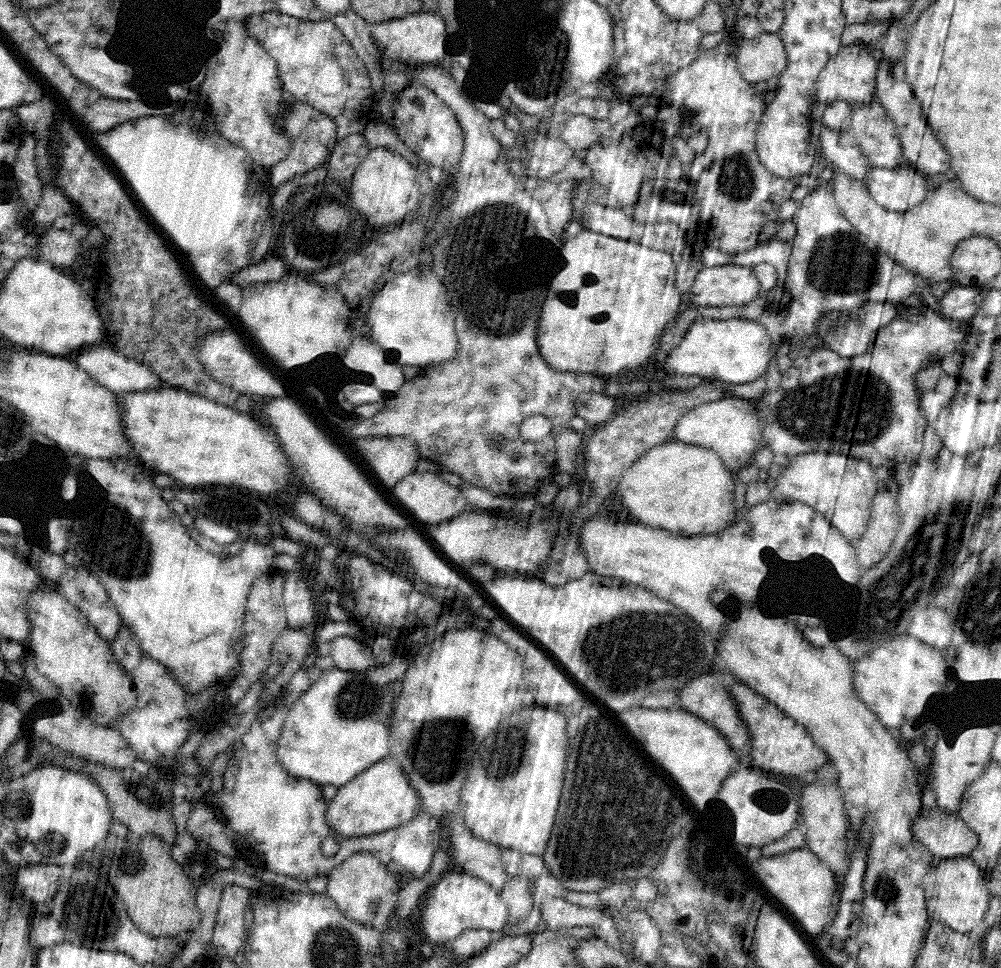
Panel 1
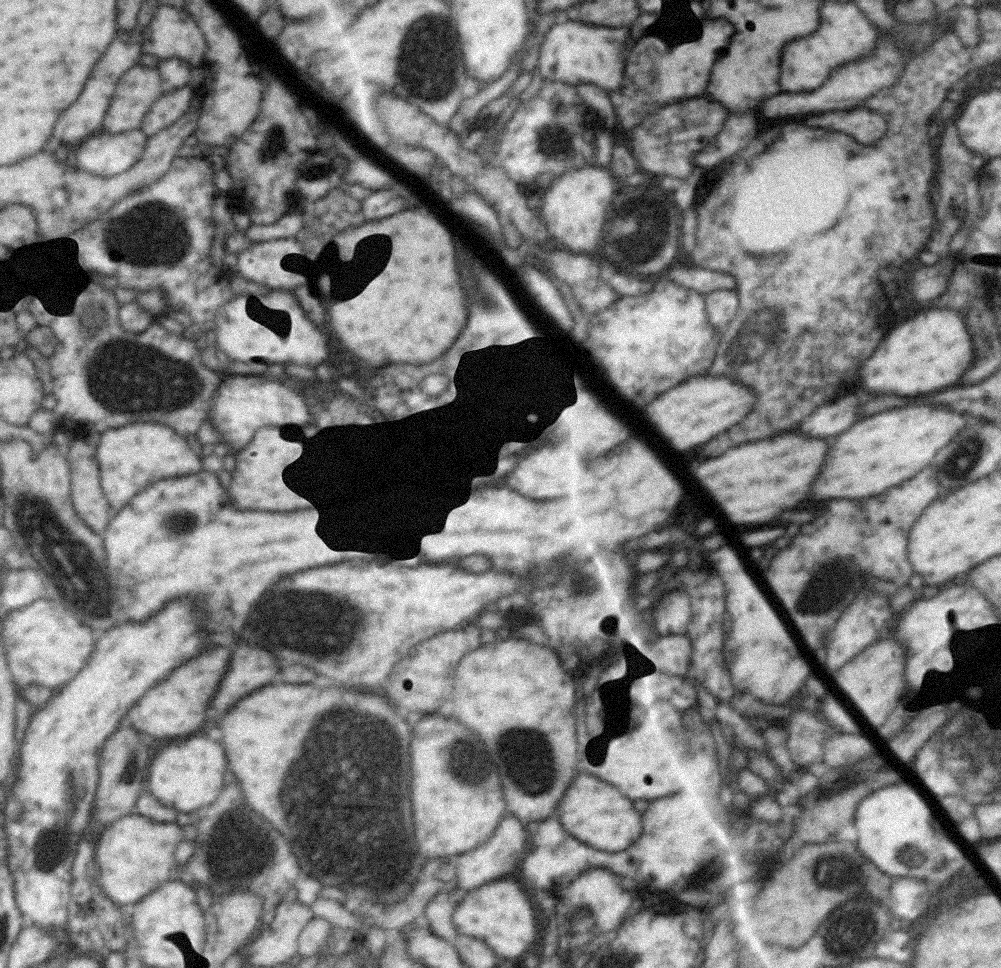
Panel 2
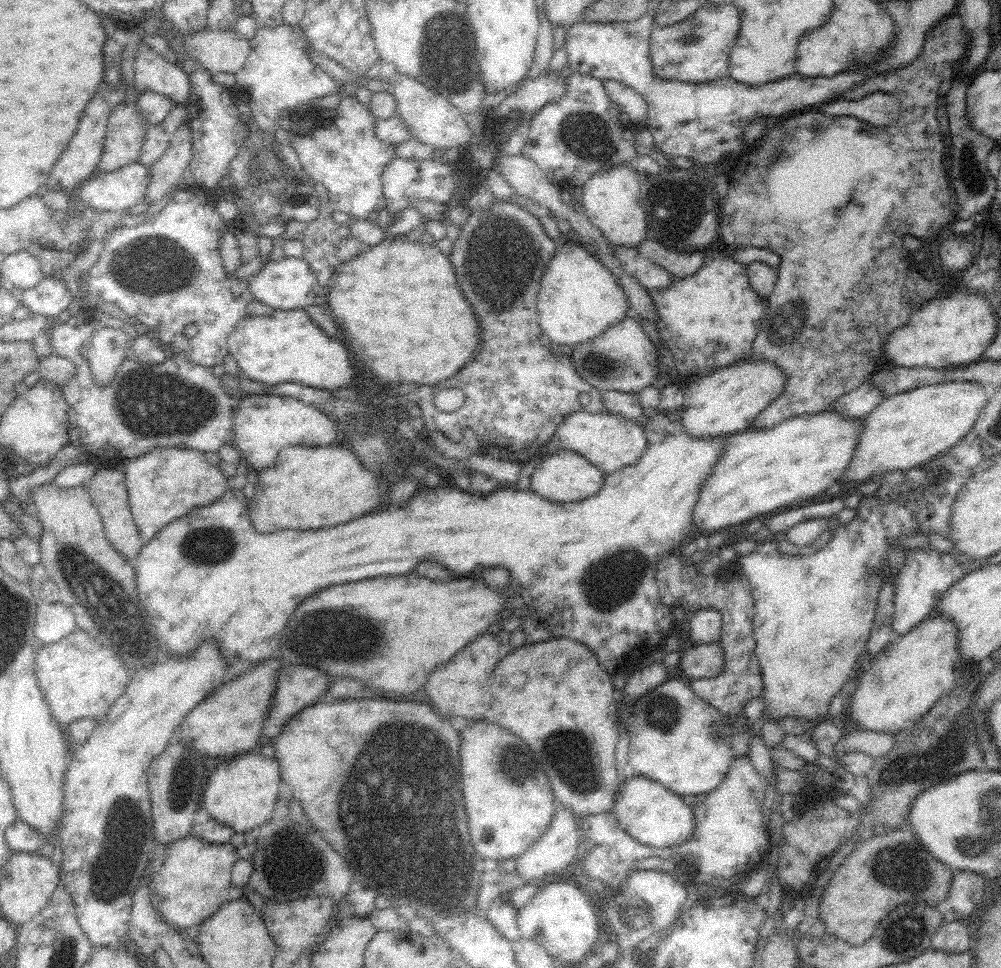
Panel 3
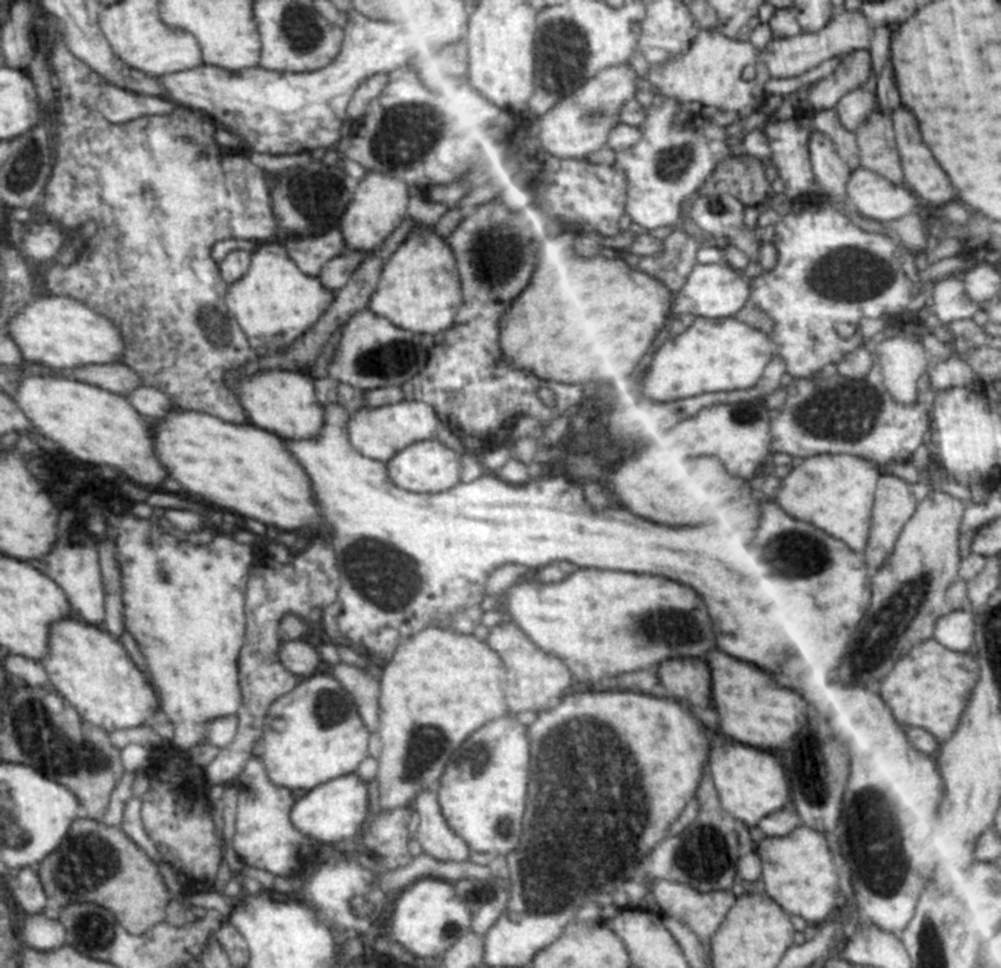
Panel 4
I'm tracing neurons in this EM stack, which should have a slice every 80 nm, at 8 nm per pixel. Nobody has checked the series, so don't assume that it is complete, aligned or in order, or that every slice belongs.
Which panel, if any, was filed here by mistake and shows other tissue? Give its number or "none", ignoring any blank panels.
none

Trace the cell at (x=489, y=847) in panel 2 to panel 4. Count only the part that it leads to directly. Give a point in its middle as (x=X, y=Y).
(x=436, y=840)

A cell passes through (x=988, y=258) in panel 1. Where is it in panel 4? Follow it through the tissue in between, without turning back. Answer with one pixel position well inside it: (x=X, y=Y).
(x=982, y=282)

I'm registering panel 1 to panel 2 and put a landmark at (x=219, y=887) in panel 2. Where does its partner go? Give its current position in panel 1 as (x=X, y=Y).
(x=740, y=890)

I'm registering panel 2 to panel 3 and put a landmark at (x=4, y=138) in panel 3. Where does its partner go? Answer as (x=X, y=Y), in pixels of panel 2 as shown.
(x=10, y=97)

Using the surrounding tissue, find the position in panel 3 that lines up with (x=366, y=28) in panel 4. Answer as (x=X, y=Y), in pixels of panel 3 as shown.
(x=630, y=35)

